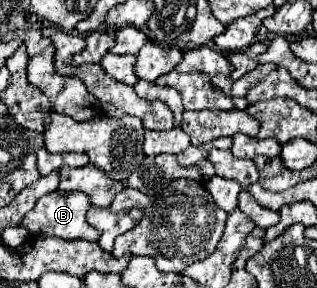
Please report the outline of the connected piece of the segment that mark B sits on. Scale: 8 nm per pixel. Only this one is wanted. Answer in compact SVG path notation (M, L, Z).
M59 190L39 198L35 202L35 206L23 216L23 226L31 232L31 236L35 238L45 238L45 236L55 236L55 238L63 238L63 240L89 240L89 242L97 242L99 240L99 230L93 228L87 220L85 220L85 212L89 210L91 202L87 198L87 194L79 194L79 192L71 192L71 194L59 194Z

